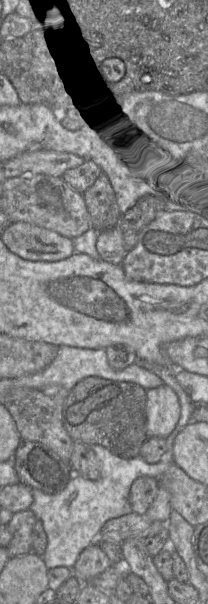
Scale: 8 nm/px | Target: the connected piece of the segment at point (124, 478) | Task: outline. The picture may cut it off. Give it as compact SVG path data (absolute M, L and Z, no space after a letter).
M87 445L101 463L101 473L97 480L89 480L81 474L75 474L67 486L54 495L32 490L33 503L30 506L37 520L43 523L47 535L47 547L41 556L46 567L67 567L73 569L81 552L98 537L105 523L129 512L129 494L132 483L141 476L159 479L168 469L166 452L155 464L147 463L141 455L132 459L123 459L100 445Z

